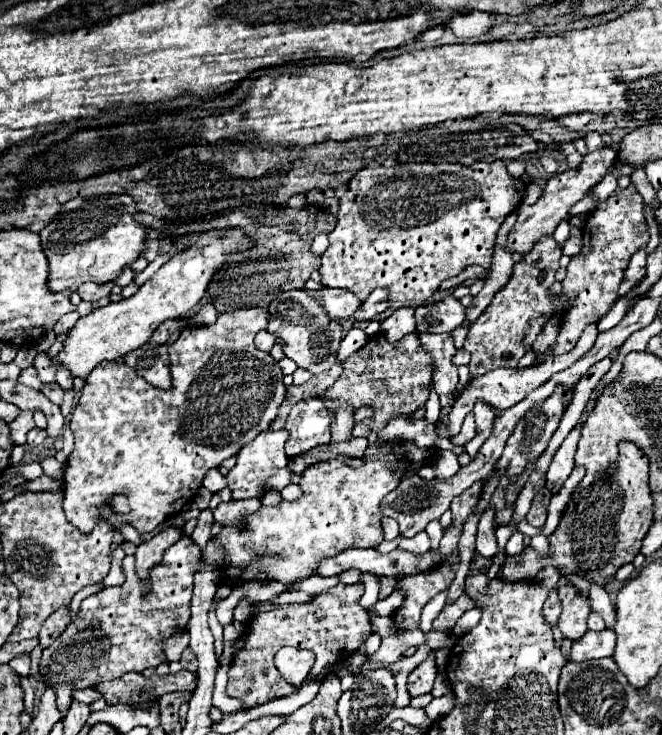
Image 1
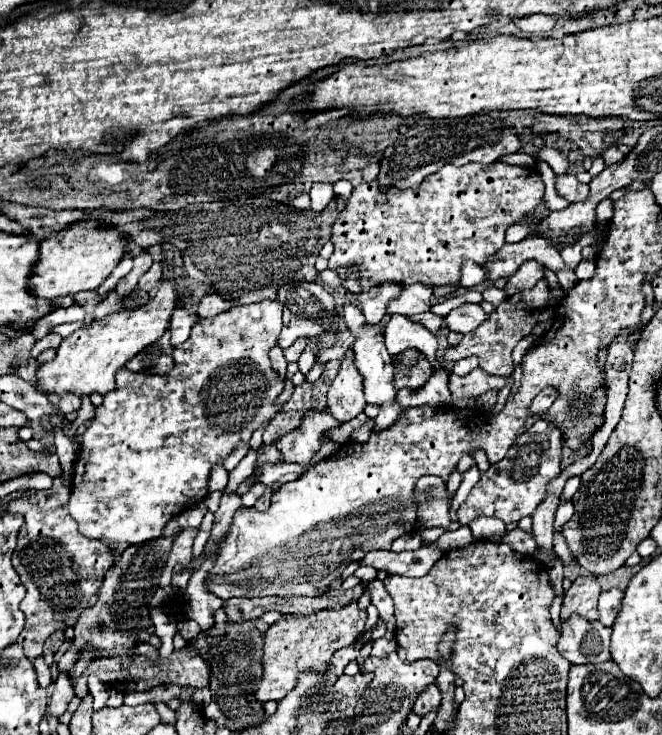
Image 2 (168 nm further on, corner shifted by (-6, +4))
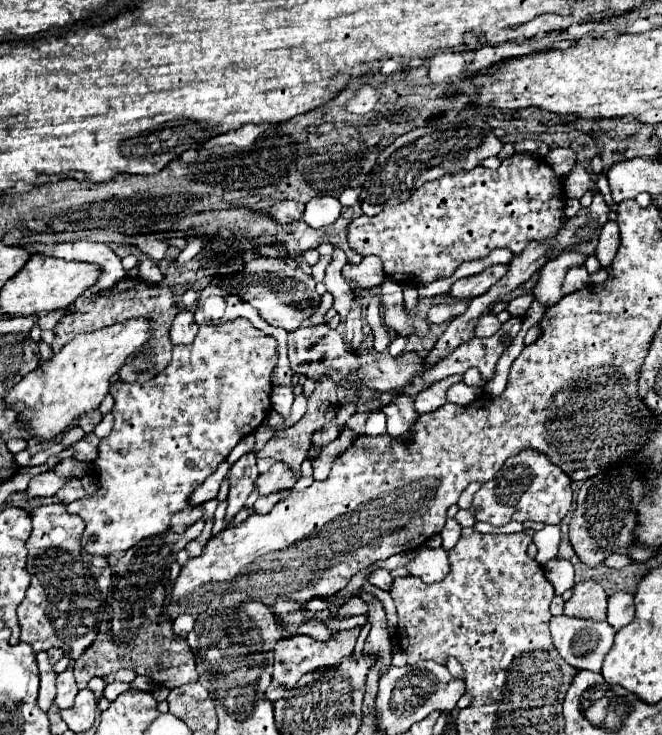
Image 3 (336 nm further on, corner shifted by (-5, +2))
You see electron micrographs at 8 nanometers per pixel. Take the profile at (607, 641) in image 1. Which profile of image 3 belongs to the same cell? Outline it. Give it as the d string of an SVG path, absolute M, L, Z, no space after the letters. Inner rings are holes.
M559 615L559 617L551 617L549 627L551 627L553 645L557 647L559 655L569 665L573 665L579 671L581 669L593 671L593 673L601 671L603 657L609 653L609 649L613 645L613 637L615 637L615 629L609 623L593 623L593 621L585 621L585 619L573 619L567 615Z

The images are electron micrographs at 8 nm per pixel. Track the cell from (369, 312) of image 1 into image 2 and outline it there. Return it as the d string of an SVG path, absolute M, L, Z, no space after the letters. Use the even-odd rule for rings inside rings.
M422 283L402 287L398 299L390 299L388 313L402 313L408 317L424 313L430 309L430 297L432 297L432 287L426 287Z

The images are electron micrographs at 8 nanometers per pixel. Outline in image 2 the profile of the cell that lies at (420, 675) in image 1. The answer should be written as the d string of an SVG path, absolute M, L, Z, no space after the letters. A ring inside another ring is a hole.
M430 683L430 687L426 687L426 691L422 691L422 695L418 695L418 699L414 703L414 713L424 715L430 709L434 709L436 705L440 705L440 701L442 701L442 693L440 693L438 685Z

